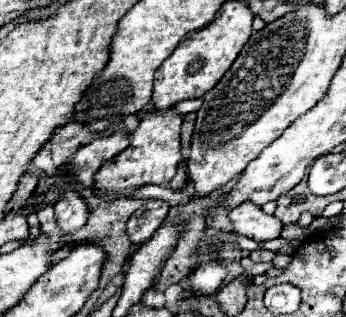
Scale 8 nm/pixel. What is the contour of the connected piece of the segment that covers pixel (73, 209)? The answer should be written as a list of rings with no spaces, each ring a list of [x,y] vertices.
[[[68,196],[68,200],[60,200],[60,204],[54,206],[54,212],[56,212],[56,220],[64,236],[68,232],[82,228],[88,220],[86,202],[80,196]]]

